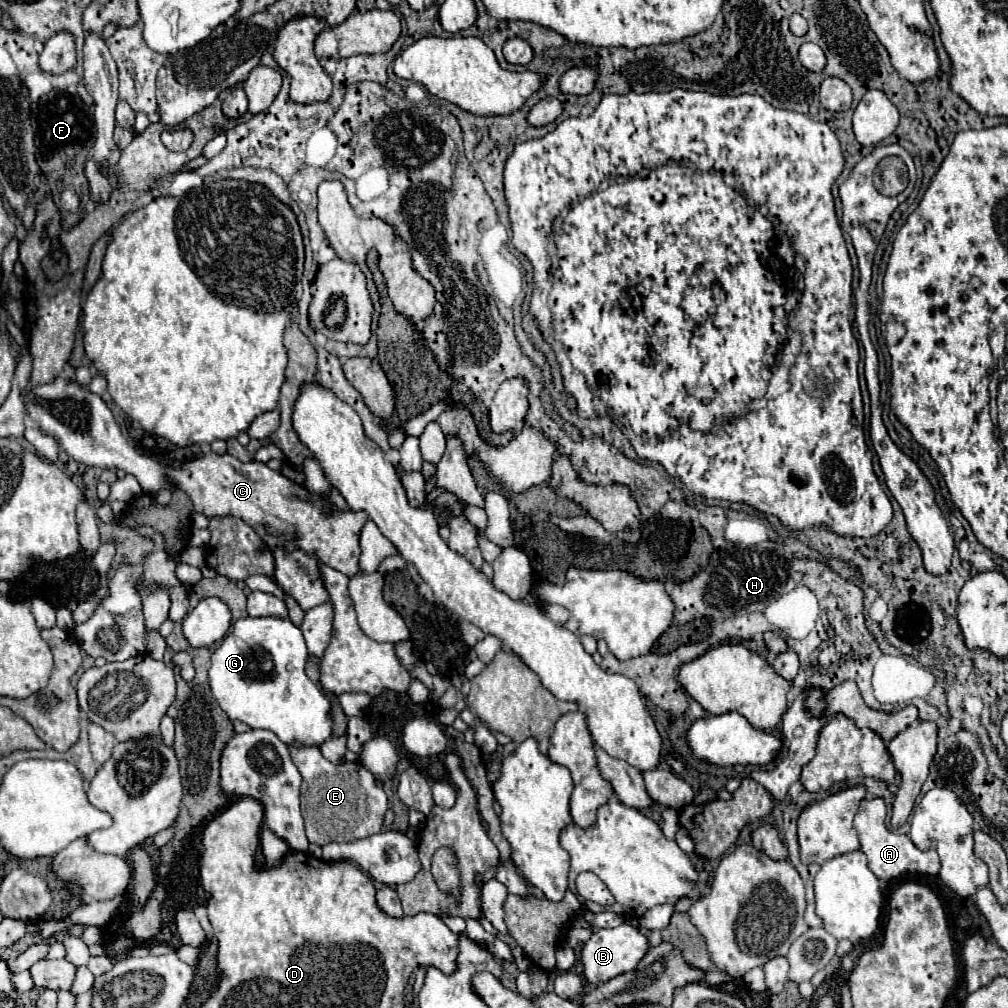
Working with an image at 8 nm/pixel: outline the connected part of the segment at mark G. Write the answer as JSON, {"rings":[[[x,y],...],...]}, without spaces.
{"rings":[[[245,617],[233,623],[233,629],[223,637],[221,645],[211,655],[211,693],[231,721],[239,719],[253,729],[269,729],[287,745],[321,745],[331,737],[331,703],[327,701],[325,693],[307,677],[307,661],[309,651],[301,627],[295,625],[289,617]]]}

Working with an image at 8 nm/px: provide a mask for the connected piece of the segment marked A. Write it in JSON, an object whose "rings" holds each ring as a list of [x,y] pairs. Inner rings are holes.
{"rings":[[[873,797],[873,799],[863,799],[861,807],[855,815],[855,829],[859,833],[861,841],[861,851],[869,859],[871,871],[881,879],[889,881],[901,873],[925,873],[925,875],[937,875],[939,873],[939,855],[935,849],[935,841],[931,841],[929,849],[919,849],[907,835],[903,833],[893,833],[887,823],[887,805],[883,797]]]}

